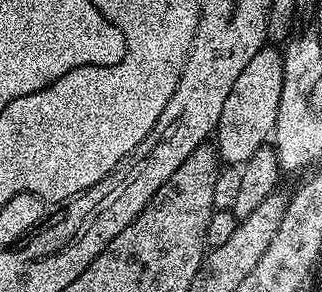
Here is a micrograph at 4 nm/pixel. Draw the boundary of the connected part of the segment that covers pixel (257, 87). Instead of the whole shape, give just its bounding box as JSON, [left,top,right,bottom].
[216,45,284,165]

